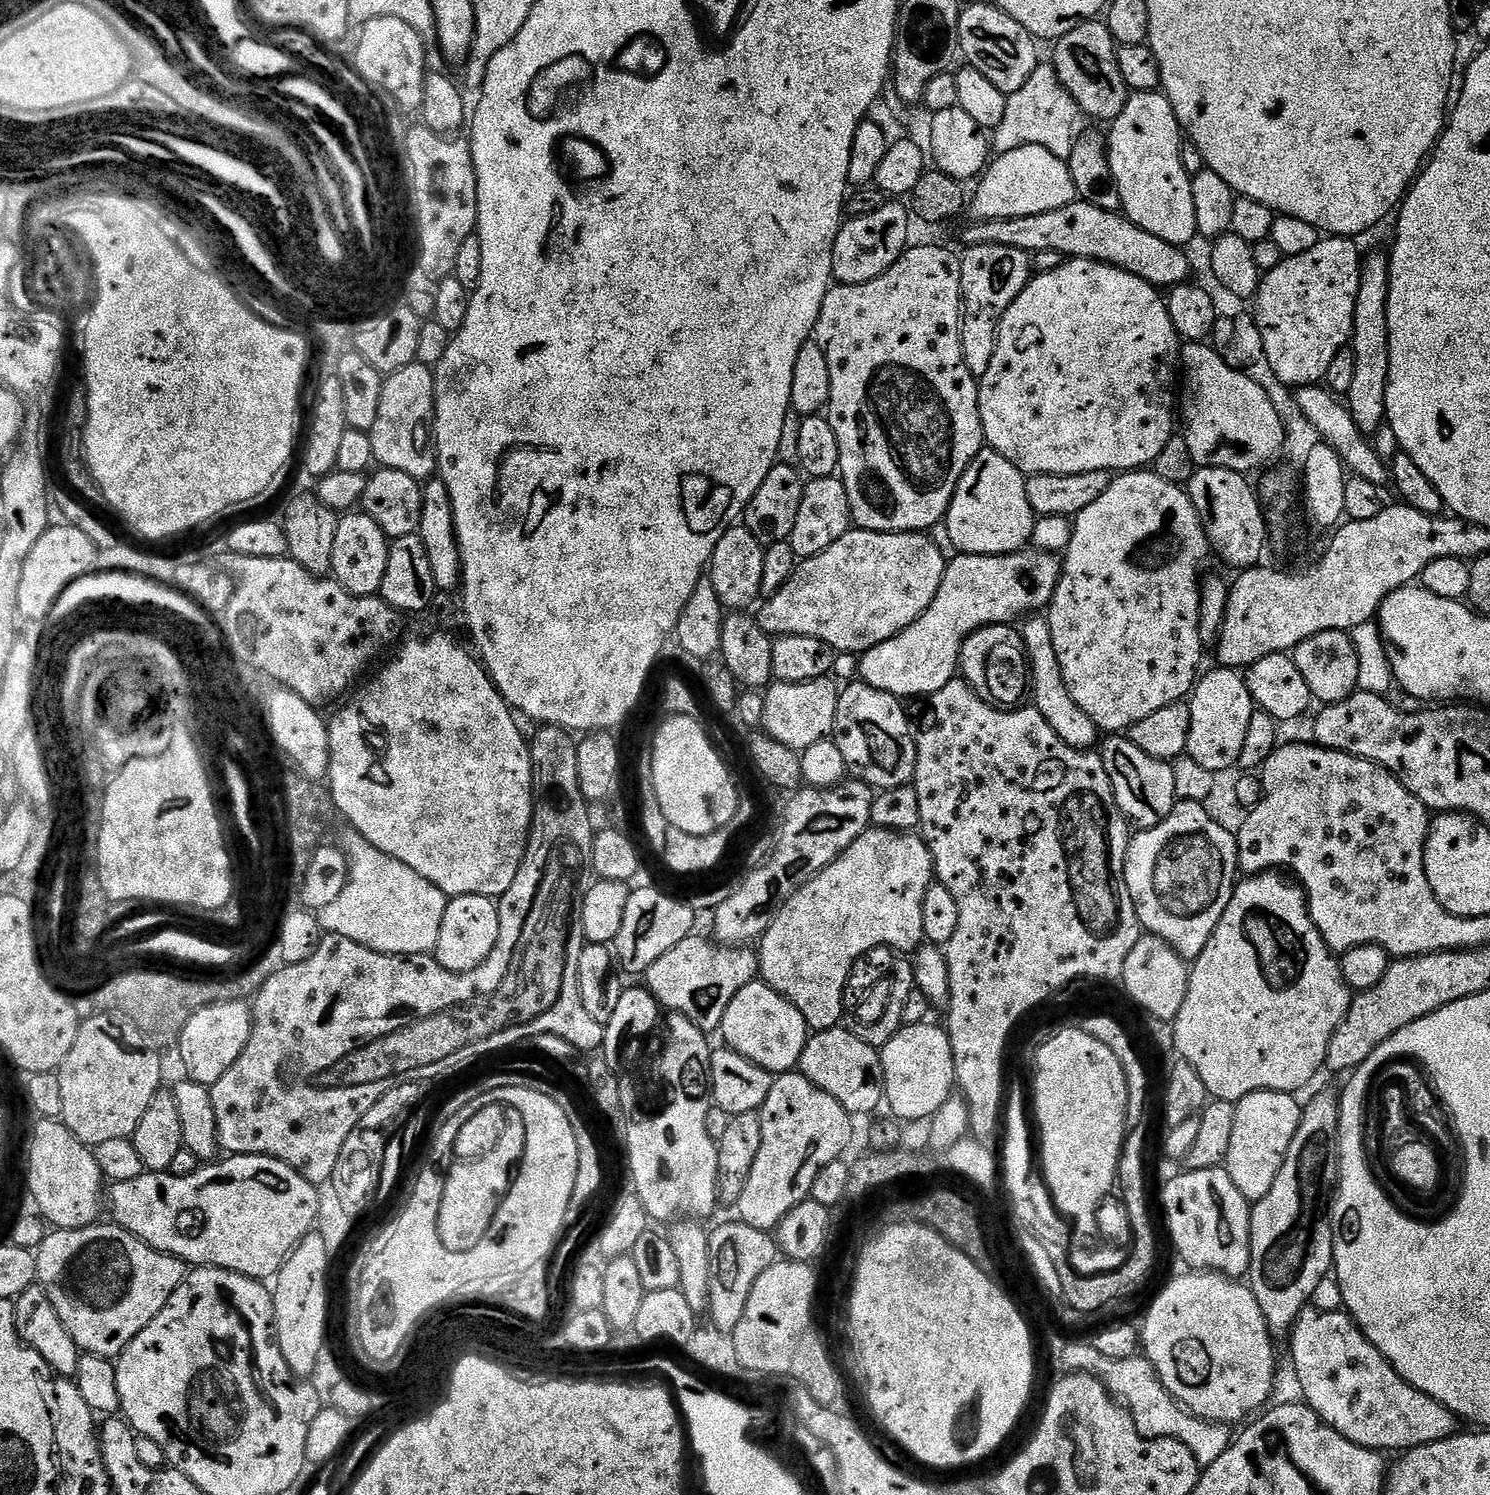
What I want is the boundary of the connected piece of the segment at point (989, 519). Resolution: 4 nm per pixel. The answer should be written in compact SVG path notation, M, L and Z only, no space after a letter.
M990 447L981 448L962 474L948 507L946 523L950 542L957 553L966 556L1008 556L1029 547L1038 517L1026 498L1026 476L1014 462L1002 458Z

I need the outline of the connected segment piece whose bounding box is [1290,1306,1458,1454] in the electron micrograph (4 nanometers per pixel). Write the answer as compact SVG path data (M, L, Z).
M1315 1306L1304 1308L1292 1327L1291 1340L1292 1364L1296 1367L1296 1380L1304 1391L1303 1399L1335 1432L1342 1434L1342 1438L1381 1454L1400 1454L1407 1449L1442 1442L1457 1435L1456 1413L1401 1378L1391 1362L1366 1339L1364 1331L1347 1311L1324 1312Z

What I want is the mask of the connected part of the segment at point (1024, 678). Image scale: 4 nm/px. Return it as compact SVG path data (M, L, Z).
M992 624L968 637L960 655L959 671L981 698L1005 710L1025 703L1024 695L1029 695L1034 680L1021 629L1010 624Z

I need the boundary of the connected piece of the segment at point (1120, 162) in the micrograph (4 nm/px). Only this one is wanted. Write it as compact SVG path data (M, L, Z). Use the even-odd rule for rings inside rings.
M1163 91L1133 92L1106 132L1108 161L1118 186L1120 206L1134 226L1177 246L1197 239L1192 177L1182 166L1182 129Z

